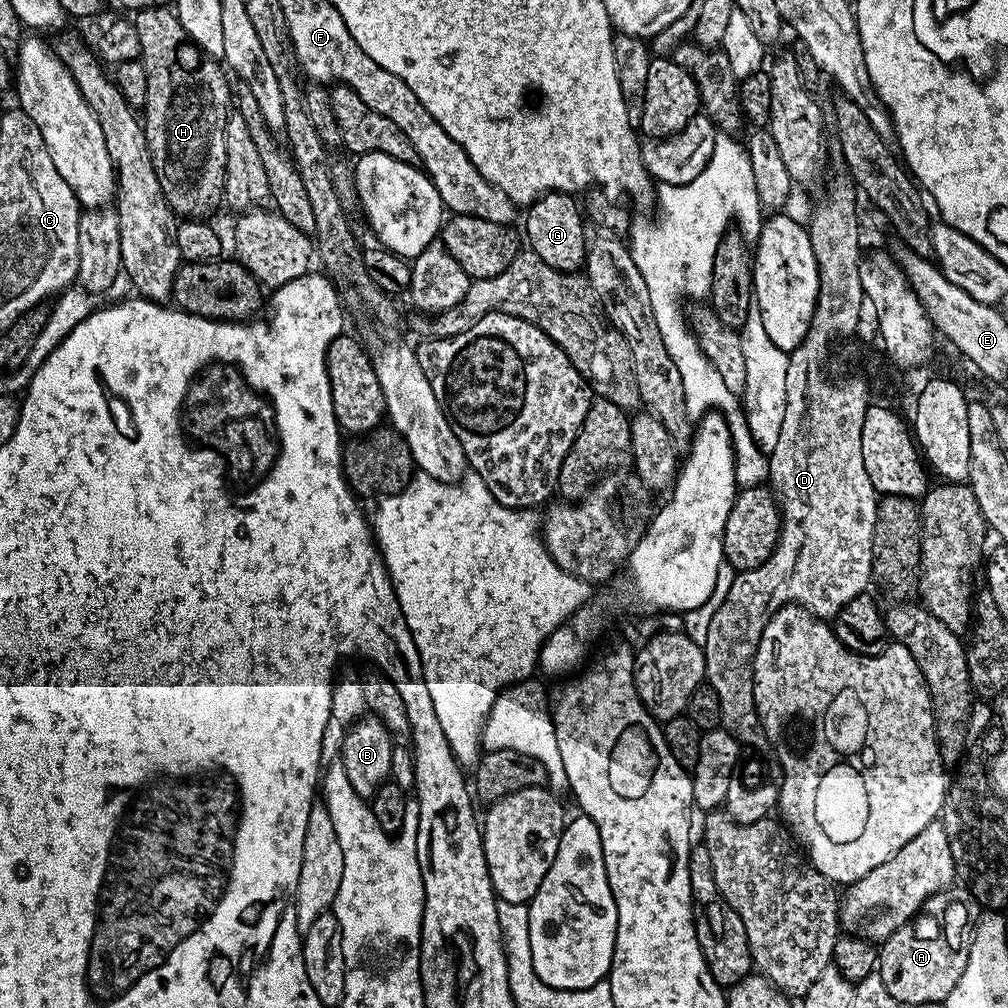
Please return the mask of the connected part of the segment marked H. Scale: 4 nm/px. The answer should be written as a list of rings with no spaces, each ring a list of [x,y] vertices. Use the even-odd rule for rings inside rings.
[[[163,4],[141,8],[133,15],[132,23],[140,40],[140,59],[149,83],[142,123],[163,196],[179,217],[211,217],[210,214],[223,203],[225,186],[226,122],[234,102],[234,90],[226,78],[227,71],[217,59],[206,55],[203,49],[187,39],[185,28],[173,9],[167,9]]]

